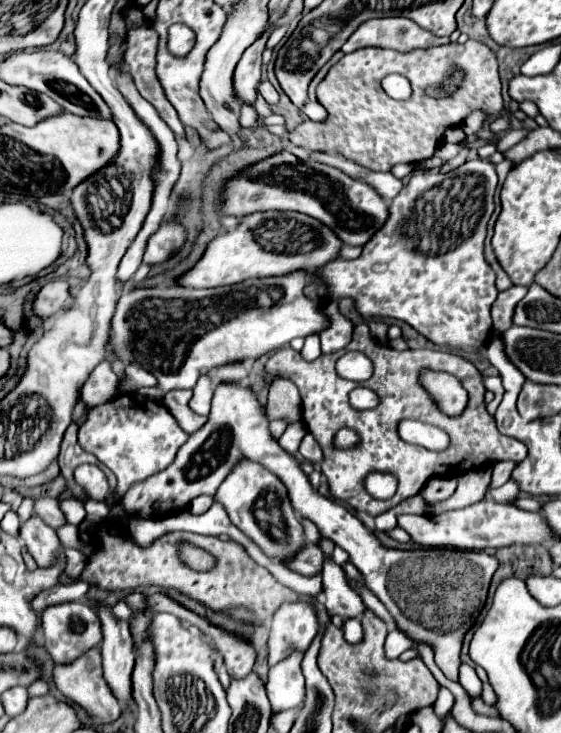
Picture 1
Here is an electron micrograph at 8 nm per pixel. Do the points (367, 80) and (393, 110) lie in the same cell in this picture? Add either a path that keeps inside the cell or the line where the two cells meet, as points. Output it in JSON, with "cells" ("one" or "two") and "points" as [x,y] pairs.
{"cells":"one","points":[[375,100]]}

